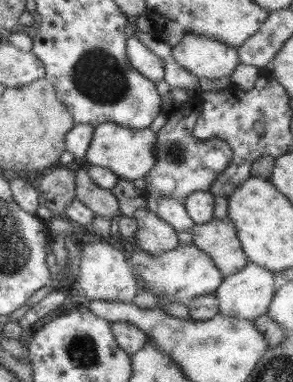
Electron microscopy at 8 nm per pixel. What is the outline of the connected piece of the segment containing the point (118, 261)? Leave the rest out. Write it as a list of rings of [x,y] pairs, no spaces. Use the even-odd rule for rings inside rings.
[[[98,238],[89,243],[78,245],[76,290],[83,294],[85,300],[107,300],[116,303],[132,303],[137,294],[136,272],[123,250]]]

